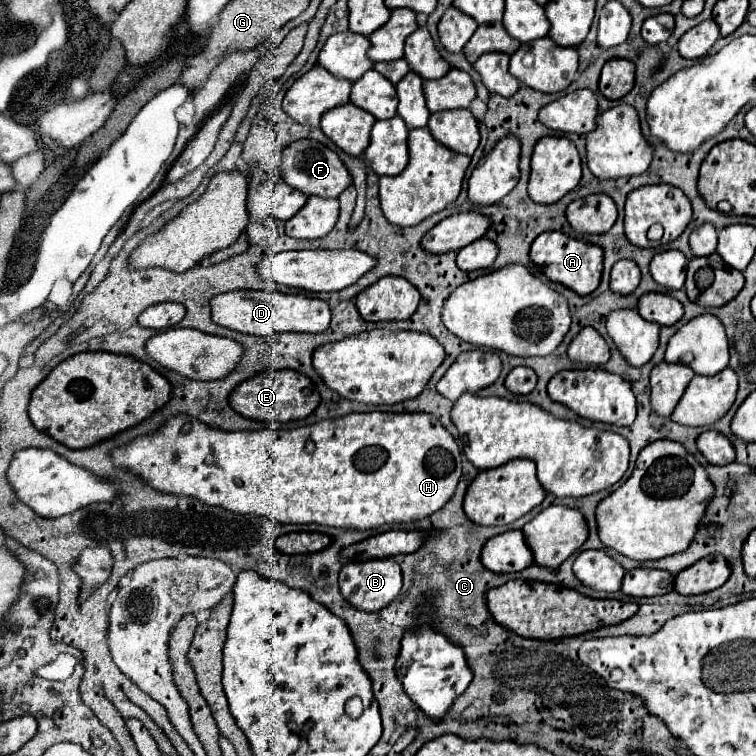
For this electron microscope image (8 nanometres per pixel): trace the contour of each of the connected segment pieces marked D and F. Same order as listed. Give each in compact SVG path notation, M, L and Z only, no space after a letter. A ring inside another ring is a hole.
M233 291L211 299L213 321L221 327L247 335L273 335L283 331L321 333L331 323L331 309L323 299L311 299L295 293L279 291Z
M299 139L289 143L281 153L281 177L287 185L299 189L305 195L319 197L339 197L343 189L351 183L351 175L345 169L339 155L313 139Z

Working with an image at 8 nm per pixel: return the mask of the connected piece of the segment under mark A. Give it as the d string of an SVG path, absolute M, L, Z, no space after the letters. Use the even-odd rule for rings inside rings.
M551 231L551 233L541 233L533 245L531 245L531 263L539 267L539 271L555 281L565 285L567 289L575 291L577 295L591 295L601 279L601 271L603 271L603 249L597 245L589 245L577 239L571 239L563 233Z

